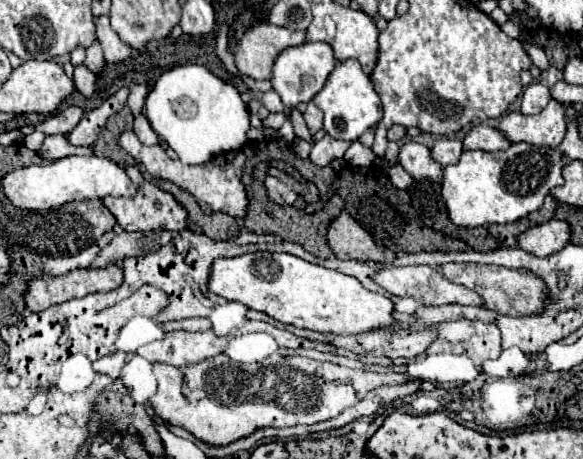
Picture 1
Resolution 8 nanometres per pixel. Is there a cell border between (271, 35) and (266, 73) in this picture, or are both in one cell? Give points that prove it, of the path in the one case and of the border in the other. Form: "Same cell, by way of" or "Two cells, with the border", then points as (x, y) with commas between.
Same cell, by way of (264, 71)

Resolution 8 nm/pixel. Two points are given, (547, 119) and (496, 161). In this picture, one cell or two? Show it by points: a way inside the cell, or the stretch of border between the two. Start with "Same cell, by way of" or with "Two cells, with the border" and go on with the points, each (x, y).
Two cells, with the border (513, 143), (524, 141), (528, 144), (533, 144), (534, 146), (557, 147)

